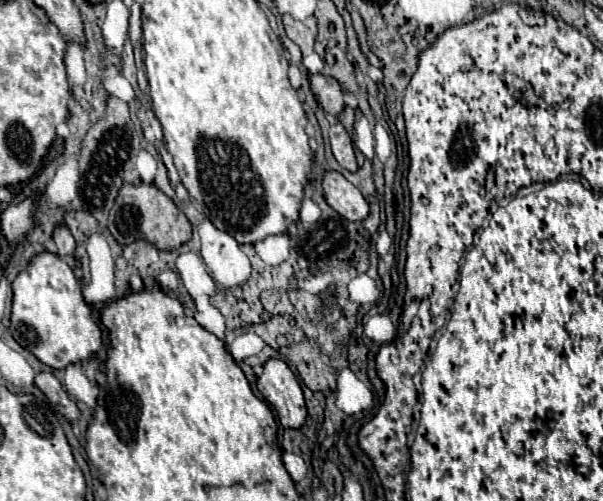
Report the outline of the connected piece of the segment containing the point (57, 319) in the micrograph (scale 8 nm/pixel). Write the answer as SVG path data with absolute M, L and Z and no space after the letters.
M38 254L30 266L16 276L12 288L12 336L42 364L54 370L64 370L70 364L92 360L102 348L102 330L92 318L92 308L82 296L80 280L74 276L74 270L56 254Z

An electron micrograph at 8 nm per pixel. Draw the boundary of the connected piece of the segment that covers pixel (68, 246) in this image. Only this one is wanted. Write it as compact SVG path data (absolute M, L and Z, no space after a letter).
M66 226L56 228L52 238L54 238L56 246L58 246L58 256L66 258L66 256L72 256L72 254L74 254L74 250L76 250L76 242L74 242L74 236L70 234L70 230L68 230Z

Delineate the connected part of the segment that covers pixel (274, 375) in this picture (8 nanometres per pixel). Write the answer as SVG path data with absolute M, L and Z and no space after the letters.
M268 360L258 378L258 390L274 408L284 428L300 428L306 422L308 410L302 388L284 360Z

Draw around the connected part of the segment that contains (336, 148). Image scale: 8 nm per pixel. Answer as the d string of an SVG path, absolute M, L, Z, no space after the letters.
M340 122L330 126L330 146L342 168L346 168L350 172L358 170L356 156L354 156L354 144L350 140L350 134L346 132L346 128Z

